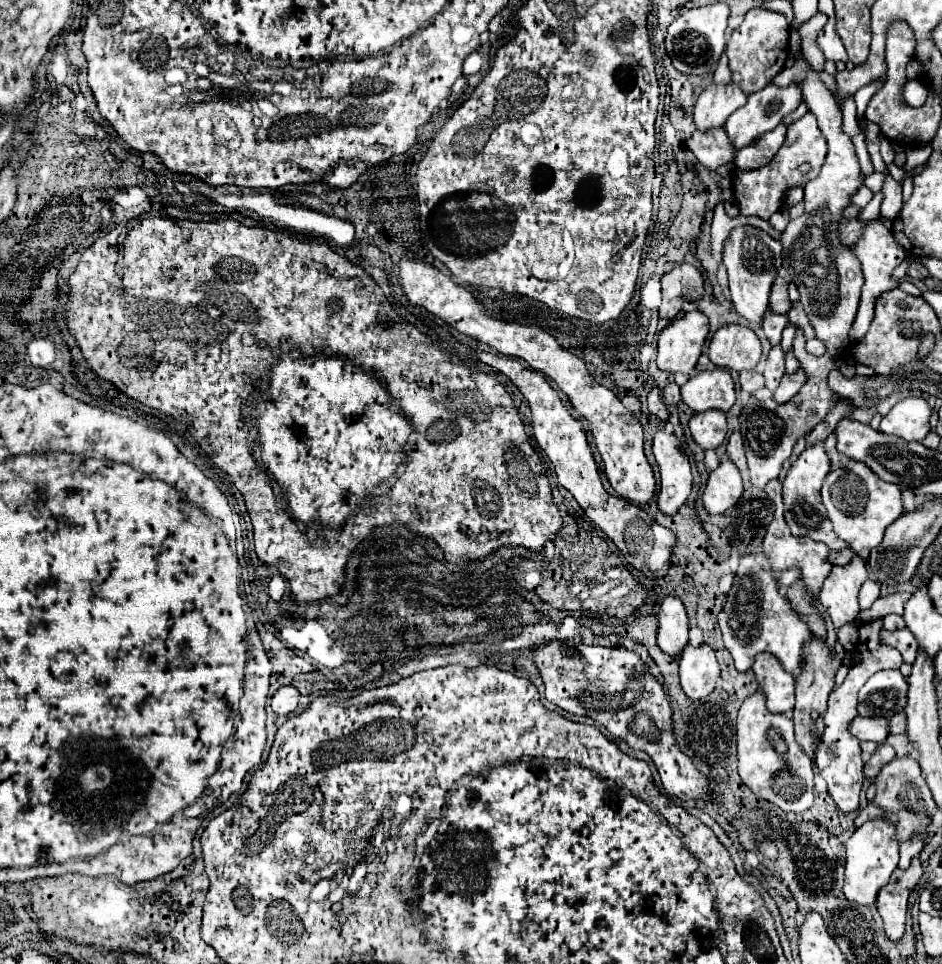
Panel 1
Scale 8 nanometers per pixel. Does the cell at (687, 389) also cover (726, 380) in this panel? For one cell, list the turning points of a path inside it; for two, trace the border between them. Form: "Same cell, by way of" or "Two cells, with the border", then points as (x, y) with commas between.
Same cell, by way of (714, 377)

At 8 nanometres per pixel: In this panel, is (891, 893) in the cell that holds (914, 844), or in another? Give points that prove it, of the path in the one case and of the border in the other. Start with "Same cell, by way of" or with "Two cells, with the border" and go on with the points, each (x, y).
Two cells, with the border (898, 867), (900, 870), (907, 870), (910, 867), (910, 864), (913, 862), (913, 859), (920, 857)

